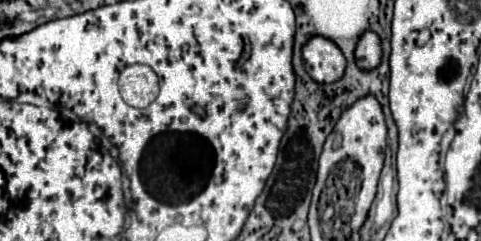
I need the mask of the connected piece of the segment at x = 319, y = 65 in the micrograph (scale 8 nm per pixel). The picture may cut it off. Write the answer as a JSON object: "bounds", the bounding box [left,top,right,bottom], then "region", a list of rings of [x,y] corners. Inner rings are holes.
{"bounds":[302,34,346,84],"region":[[[318,34],[310,36],[310,40],[302,46],[302,58],[306,72],[318,84],[342,78],[342,72],[346,68],[346,58],[340,52],[340,48],[332,40]]]}

